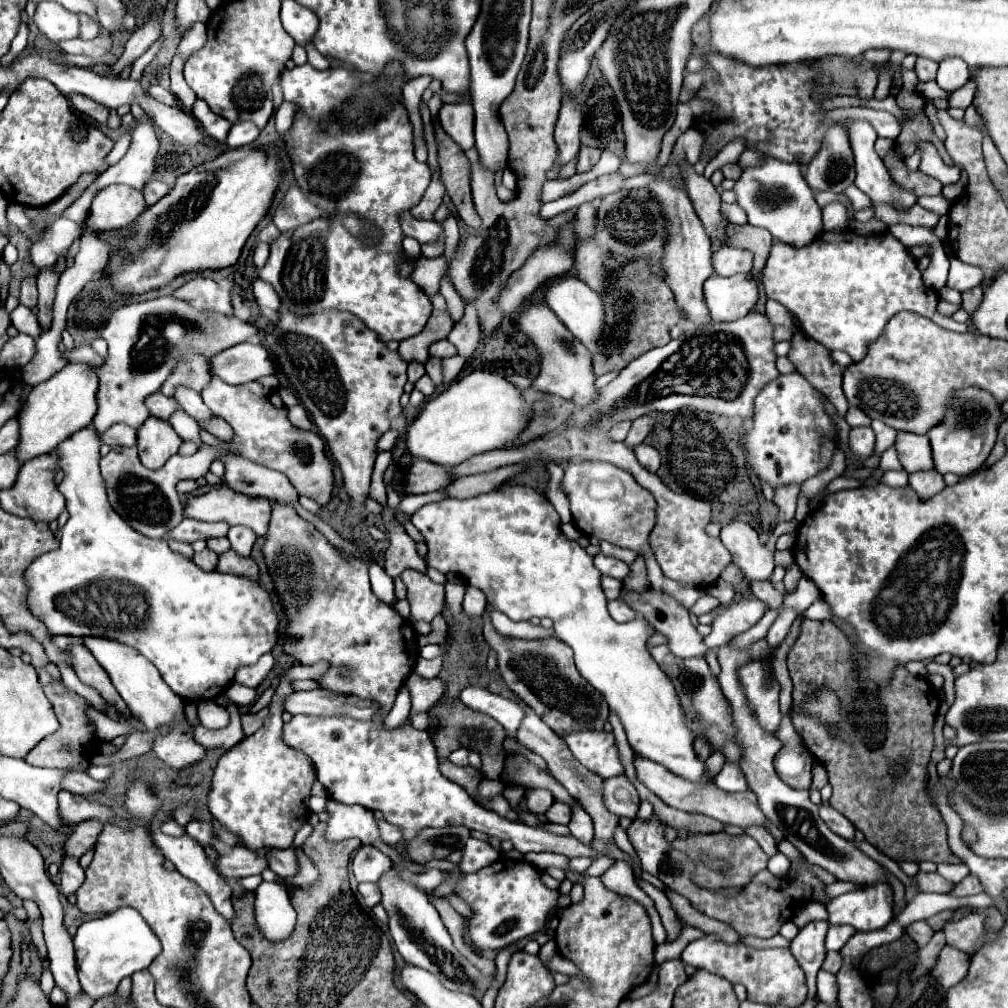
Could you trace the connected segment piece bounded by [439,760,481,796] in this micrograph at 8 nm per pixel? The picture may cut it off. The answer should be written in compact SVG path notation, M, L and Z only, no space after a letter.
M441 760L441 762L439 762L439 768L441 768L441 772L443 772L449 780L457 782L459 786L463 786L463 788L469 792L469 796L475 796L475 794L477 794L477 786L479 786L481 774L479 774L473 766L459 768L459 766L451 764L449 760Z

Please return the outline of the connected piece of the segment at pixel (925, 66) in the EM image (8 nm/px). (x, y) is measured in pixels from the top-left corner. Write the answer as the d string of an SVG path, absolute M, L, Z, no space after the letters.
M917 58L917 64L915 64L915 72L919 76L921 82L929 82L929 80L935 80L935 74L937 74L937 68L939 64L935 60L929 60L929 58Z

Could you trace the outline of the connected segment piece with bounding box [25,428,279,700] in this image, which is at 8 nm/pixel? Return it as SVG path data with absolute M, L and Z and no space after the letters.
M91 428L75 432L57 446L61 470L65 472L59 490L67 500L69 520L61 528L59 548L39 556L25 570L27 606L49 632L67 636L105 636L129 644L157 666L161 678L175 694L185 700L213 700L233 682L239 666L255 664L277 644L279 620L273 612L269 594L257 582L241 576L201 572L193 560L177 556L165 540L147 538L129 528L107 502L105 484L99 474L99 446L101 440Z

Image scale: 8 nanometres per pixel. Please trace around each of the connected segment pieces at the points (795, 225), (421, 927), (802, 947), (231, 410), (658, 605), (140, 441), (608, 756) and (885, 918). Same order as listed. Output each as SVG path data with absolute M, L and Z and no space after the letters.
M765 156L763 166L743 170L735 184L735 194L737 204L749 218L749 224L769 230L773 240L801 248L811 244L821 234L821 208L817 206L813 190L807 186L801 166L797 164L787 164Z
M391 868L391 872L385 872L381 876L379 888L381 888L381 896L383 896L381 904L389 914L389 932L393 936L393 942L395 942L399 954L403 956L403 960L407 964L425 968L431 974L435 974L449 990L465 992L475 998L481 998L491 988L495 974L485 976L467 958L463 958L459 954L459 950L453 946L453 940L451 940L447 928L441 922L439 912L429 902L425 890L399 880L397 872L393 868Z
M811 922L799 930L799 934L791 940L791 952L799 966L805 972L808 994L806 1000L816 994L816 978L823 960L825 960L825 932L829 922Z
M213 376L211 384L201 392L201 398L215 416L225 418L235 430L235 438L229 442L231 452L285 474L301 496L307 496L321 506L329 502L333 490L333 466L325 458L325 442L319 434L299 430L287 420L287 408L283 408L285 404L275 388L263 388L257 382L231 386Z
M651 588L635 594L635 592L621 592L621 600L625 600L633 610L637 610L659 634L667 638L667 648L679 656L679 658L695 658L701 656L699 652L707 652L707 646L703 642L703 636L697 632L697 628L689 622L689 612L681 608L671 596L661 596L659 592L653 592Z
M149 416L143 426L137 428L137 448L145 468L161 468L169 456L177 454L181 444L181 438L167 420Z
M581 730L563 734L561 740L567 744L571 754L597 776L611 778L621 776L625 772L613 732Z
M865 888L847 892L831 900L827 906L831 924L851 924L855 930L883 928L893 918L893 890L891 888Z

